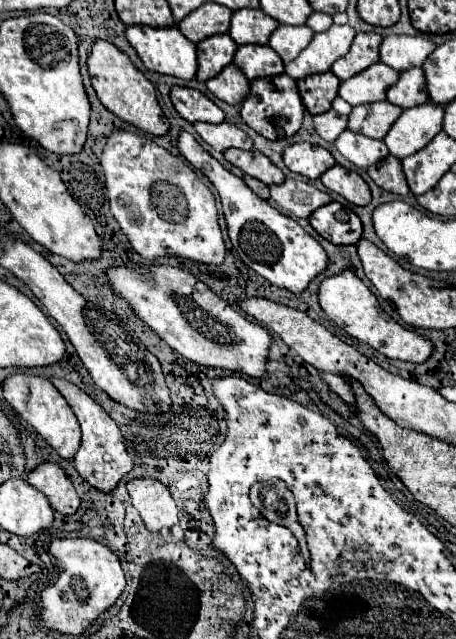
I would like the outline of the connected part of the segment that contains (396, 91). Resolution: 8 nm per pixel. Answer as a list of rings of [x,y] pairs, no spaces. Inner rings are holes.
[[[409,68],[401,72],[399,80],[387,90],[387,100],[401,108],[413,108],[427,102],[425,76],[421,68]]]

